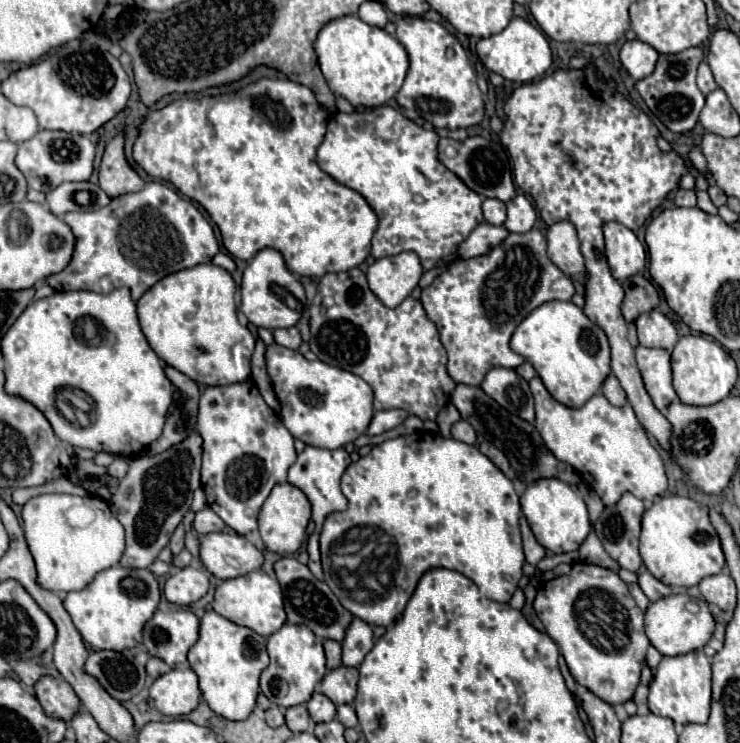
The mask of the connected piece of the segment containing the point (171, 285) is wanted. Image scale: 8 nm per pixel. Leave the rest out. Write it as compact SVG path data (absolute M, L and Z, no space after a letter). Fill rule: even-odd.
M199 264L197 268L187 268L175 272L173 276L165 276L159 280L141 300L137 302L137 314L141 322L141 330L149 342L149 346L157 352L161 360L169 366L177 368L197 384L205 386L231 386L239 382L247 382L251 378L251 356L255 350L255 336L247 326L241 326L237 318L235 304L235 282L231 274L215 264Z

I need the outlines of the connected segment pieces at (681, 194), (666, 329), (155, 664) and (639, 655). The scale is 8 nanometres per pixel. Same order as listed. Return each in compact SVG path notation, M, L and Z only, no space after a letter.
M679 188L679 190L677 190L677 196L675 196L675 204L677 204L677 206L687 206L687 208L697 206L697 196L695 196L693 190L683 190L683 188Z
M651 310L647 314L641 314L635 320L635 324L637 324L637 336L639 336L641 346L673 350L673 346L677 344L675 326L659 310Z
M149 658L149 662L147 662L147 674L155 680L155 678L159 678L159 676L163 676L163 674L167 674L171 670L171 666L169 664L165 664L161 658Z
M577 562L573 564L569 574L553 578L539 588L533 608L539 620L543 622L545 632L557 642L569 666L569 672L581 686L589 688L595 696L599 696L607 704L623 704L633 698L641 678L641 668L645 664L649 638L645 636L645 630L643 630L643 612L639 610L625 582L617 574L595 564Z

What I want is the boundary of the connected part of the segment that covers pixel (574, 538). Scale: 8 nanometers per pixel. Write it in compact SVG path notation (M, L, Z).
M539 480L537 484L531 484L521 496L521 510L527 516L537 542L555 554L579 550L579 546L591 532L585 502L569 484L561 480Z

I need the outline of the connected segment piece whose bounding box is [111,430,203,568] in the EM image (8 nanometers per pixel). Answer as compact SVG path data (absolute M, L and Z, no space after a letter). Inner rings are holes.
M193 430L183 442L173 448L131 460L127 476L119 482L117 494L113 494L113 514L125 528L127 550L121 558L125 568L149 568L157 554L169 544L171 534L183 520L185 512L191 508L193 492L201 486L201 454L203 438Z

